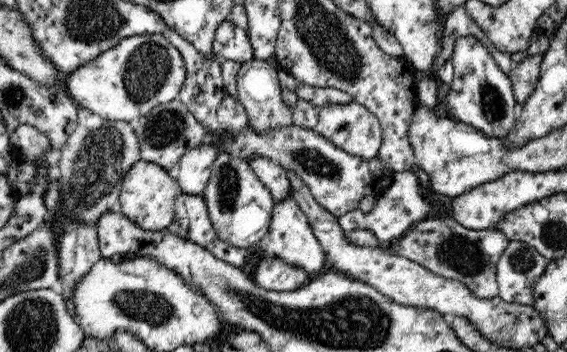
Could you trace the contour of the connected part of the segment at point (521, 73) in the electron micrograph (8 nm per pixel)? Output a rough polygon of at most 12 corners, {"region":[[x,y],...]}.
{"region":[[543,54],[512,67],[516,103],[523,106],[539,80]]}

